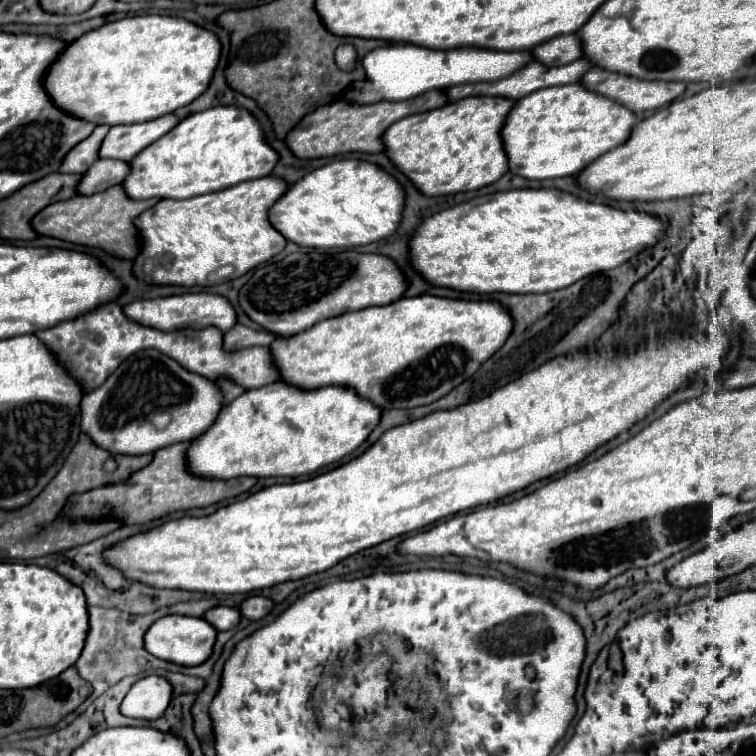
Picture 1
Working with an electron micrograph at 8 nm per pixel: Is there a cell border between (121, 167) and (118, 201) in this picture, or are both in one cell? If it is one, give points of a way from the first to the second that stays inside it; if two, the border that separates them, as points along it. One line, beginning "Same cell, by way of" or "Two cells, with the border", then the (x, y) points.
Two cells, with the border (76, 194), (93, 195), (93, 193), (103, 192), (104, 190), (111, 188), (112, 186), (121, 185)

